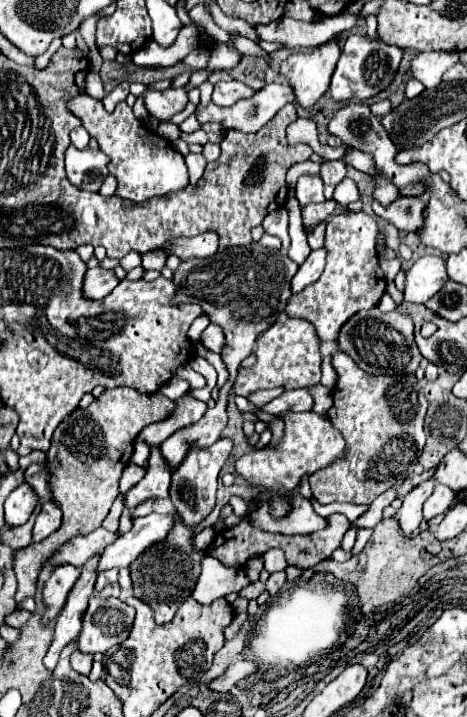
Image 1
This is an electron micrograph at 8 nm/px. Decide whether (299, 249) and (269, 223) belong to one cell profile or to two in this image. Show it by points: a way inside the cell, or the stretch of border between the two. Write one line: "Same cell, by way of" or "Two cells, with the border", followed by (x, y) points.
Two cells, with the border (284, 207), (287, 210), (289, 216), (288, 231), (289, 236), (291, 238), (291, 244), (290, 247), (287, 249), (287, 253)

